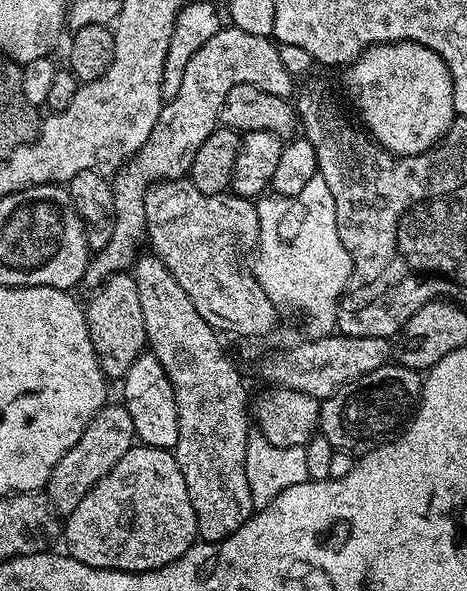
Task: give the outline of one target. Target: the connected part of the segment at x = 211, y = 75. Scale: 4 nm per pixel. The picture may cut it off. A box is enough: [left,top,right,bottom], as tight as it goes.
[84,27,293,286]

